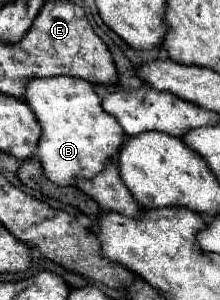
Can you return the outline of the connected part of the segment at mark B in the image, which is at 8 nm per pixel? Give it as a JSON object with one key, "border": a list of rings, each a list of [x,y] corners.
{"border":[[[31,78],[25,84],[25,102],[41,126],[37,158],[45,176],[59,186],[75,184],[75,178],[93,178],[103,170],[105,160],[113,158],[123,144],[125,132],[115,118],[101,108],[101,98],[83,78]]]}

